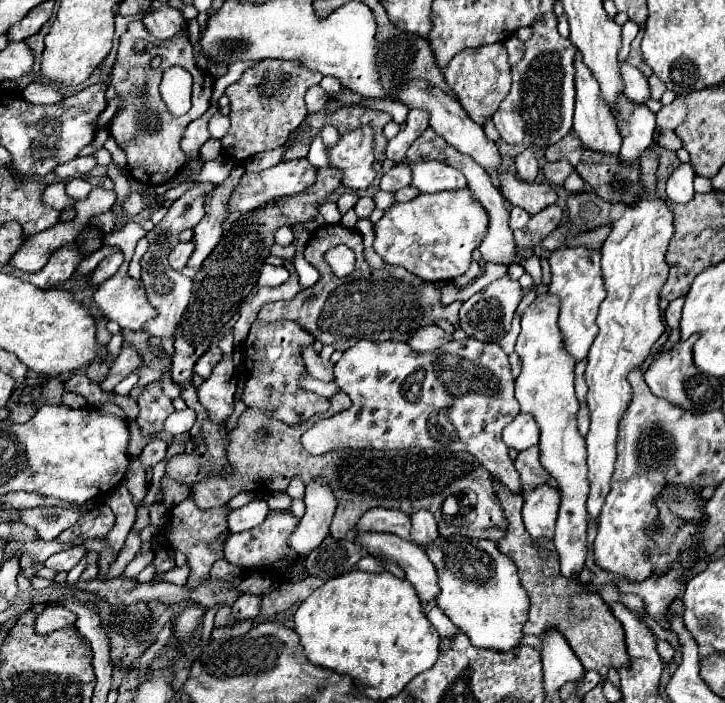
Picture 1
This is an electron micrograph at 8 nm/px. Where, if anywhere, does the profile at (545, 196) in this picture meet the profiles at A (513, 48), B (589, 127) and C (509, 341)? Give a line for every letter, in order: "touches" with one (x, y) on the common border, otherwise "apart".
A: apart
B: apart
C: apart

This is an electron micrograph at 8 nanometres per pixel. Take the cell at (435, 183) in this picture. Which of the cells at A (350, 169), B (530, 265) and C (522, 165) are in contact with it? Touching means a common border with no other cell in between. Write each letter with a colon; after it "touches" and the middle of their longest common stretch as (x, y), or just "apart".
A: apart
B: apart
C: apart

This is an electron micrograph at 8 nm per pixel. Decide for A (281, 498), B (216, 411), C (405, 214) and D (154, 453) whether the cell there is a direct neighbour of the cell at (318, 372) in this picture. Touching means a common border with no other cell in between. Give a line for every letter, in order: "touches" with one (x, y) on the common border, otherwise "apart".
A: apart
B: apart
C: apart
D: apart

